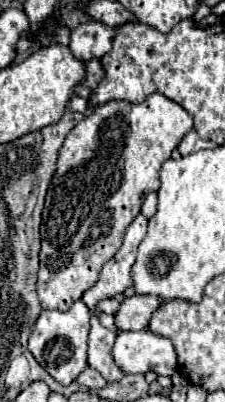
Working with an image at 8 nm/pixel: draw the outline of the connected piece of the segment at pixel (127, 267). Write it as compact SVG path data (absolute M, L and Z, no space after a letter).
M138 214L134 218L130 228L126 230L124 244L120 246L118 254L102 266L98 282L90 290L84 292L82 300L86 304L96 304L100 300L112 298L116 292L124 292L128 286L132 286L130 270L132 270L132 264L136 260L138 244L142 242L142 238L146 234L146 224L148 224L148 220L142 214Z

